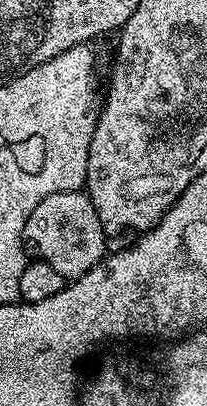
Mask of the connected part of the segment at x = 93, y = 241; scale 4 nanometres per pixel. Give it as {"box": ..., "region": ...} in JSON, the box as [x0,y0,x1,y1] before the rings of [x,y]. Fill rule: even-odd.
{"box":[24,190,107,282],"region":[[[81,190],[43,198],[27,218],[24,240],[33,252],[37,251],[34,253],[40,259],[55,266],[55,270],[59,270],[69,282],[87,274],[87,270],[94,268],[107,255],[107,233],[99,222],[99,214],[95,214],[91,198]]]}

